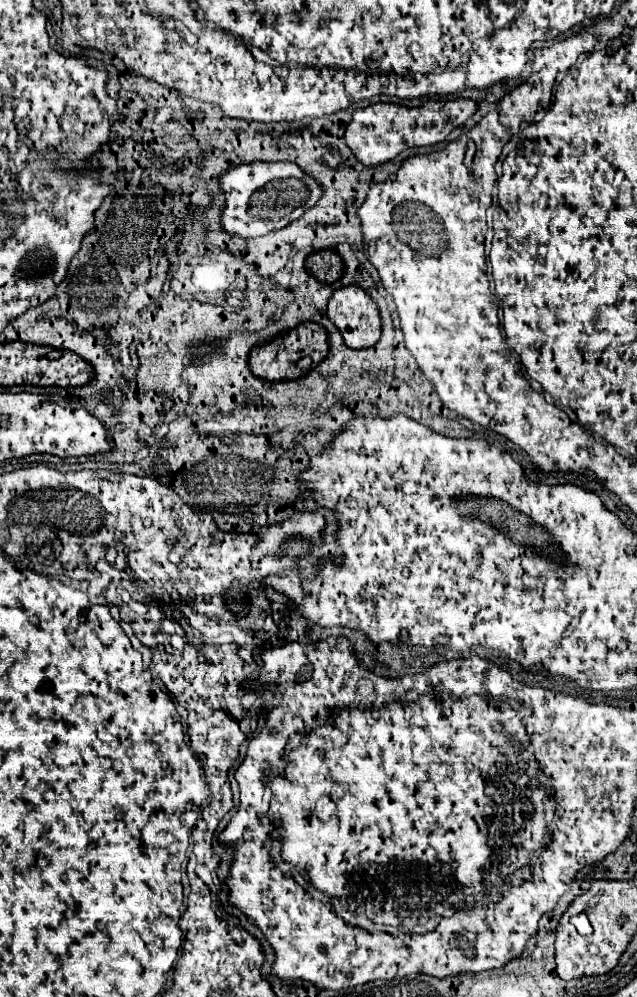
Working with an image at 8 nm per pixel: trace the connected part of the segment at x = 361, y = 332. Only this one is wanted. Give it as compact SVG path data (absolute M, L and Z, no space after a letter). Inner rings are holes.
M344 286L332 292L326 308L348 348L370 348L380 338L380 316L374 300L360 286Z

